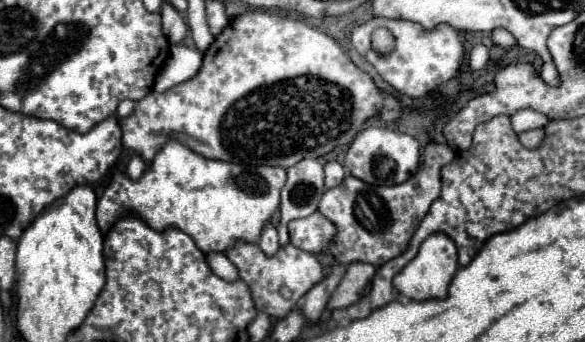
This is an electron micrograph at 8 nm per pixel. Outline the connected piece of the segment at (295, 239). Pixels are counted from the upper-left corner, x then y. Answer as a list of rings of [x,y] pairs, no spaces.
[[[319,211],[311,213],[309,217],[289,221],[287,227],[289,227],[291,245],[307,253],[327,253],[337,233],[337,227]]]

